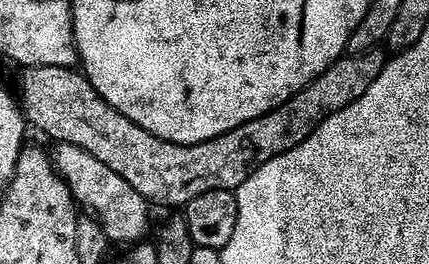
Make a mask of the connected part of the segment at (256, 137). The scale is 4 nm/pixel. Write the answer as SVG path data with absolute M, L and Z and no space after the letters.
M375 47L367 53L340 56L280 107L248 123L240 123L240 127L224 131L224 135L191 145L177 145L152 135L152 131L144 131L144 127L132 123L132 119L112 108L94 90L85 73L74 67L23 68L18 89L16 85L16 96L23 117L44 136L51 137L51 142L72 143L72 147L80 147L88 151L88 155L96 155L104 167L112 167L124 183L136 187L151 206L184 207L196 199L196 195L204 195L204 191L237 190L238 185L256 171L256 167L284 151L292 151L292 147L304 143L304 139L312 135L319 121L360 99L360 95L372 87L372 79L376 79L386 66L388 57L382 51Z

